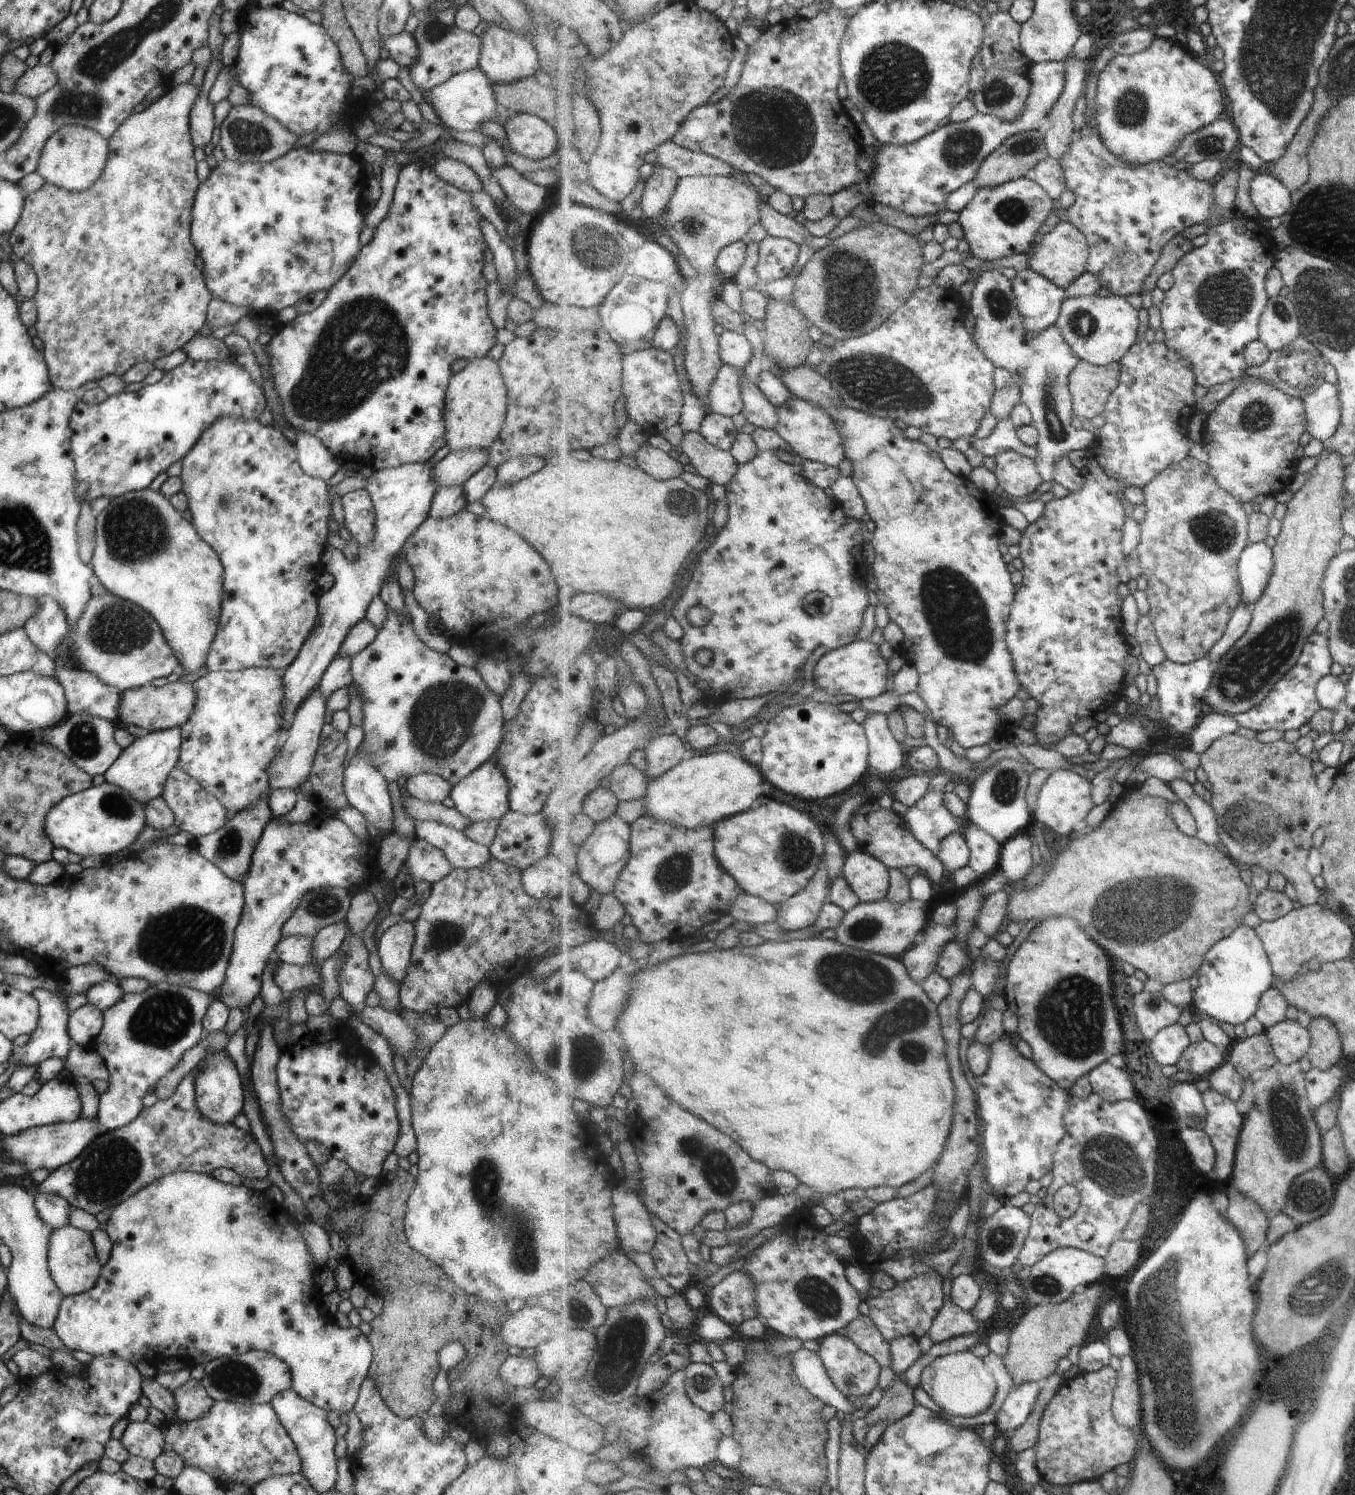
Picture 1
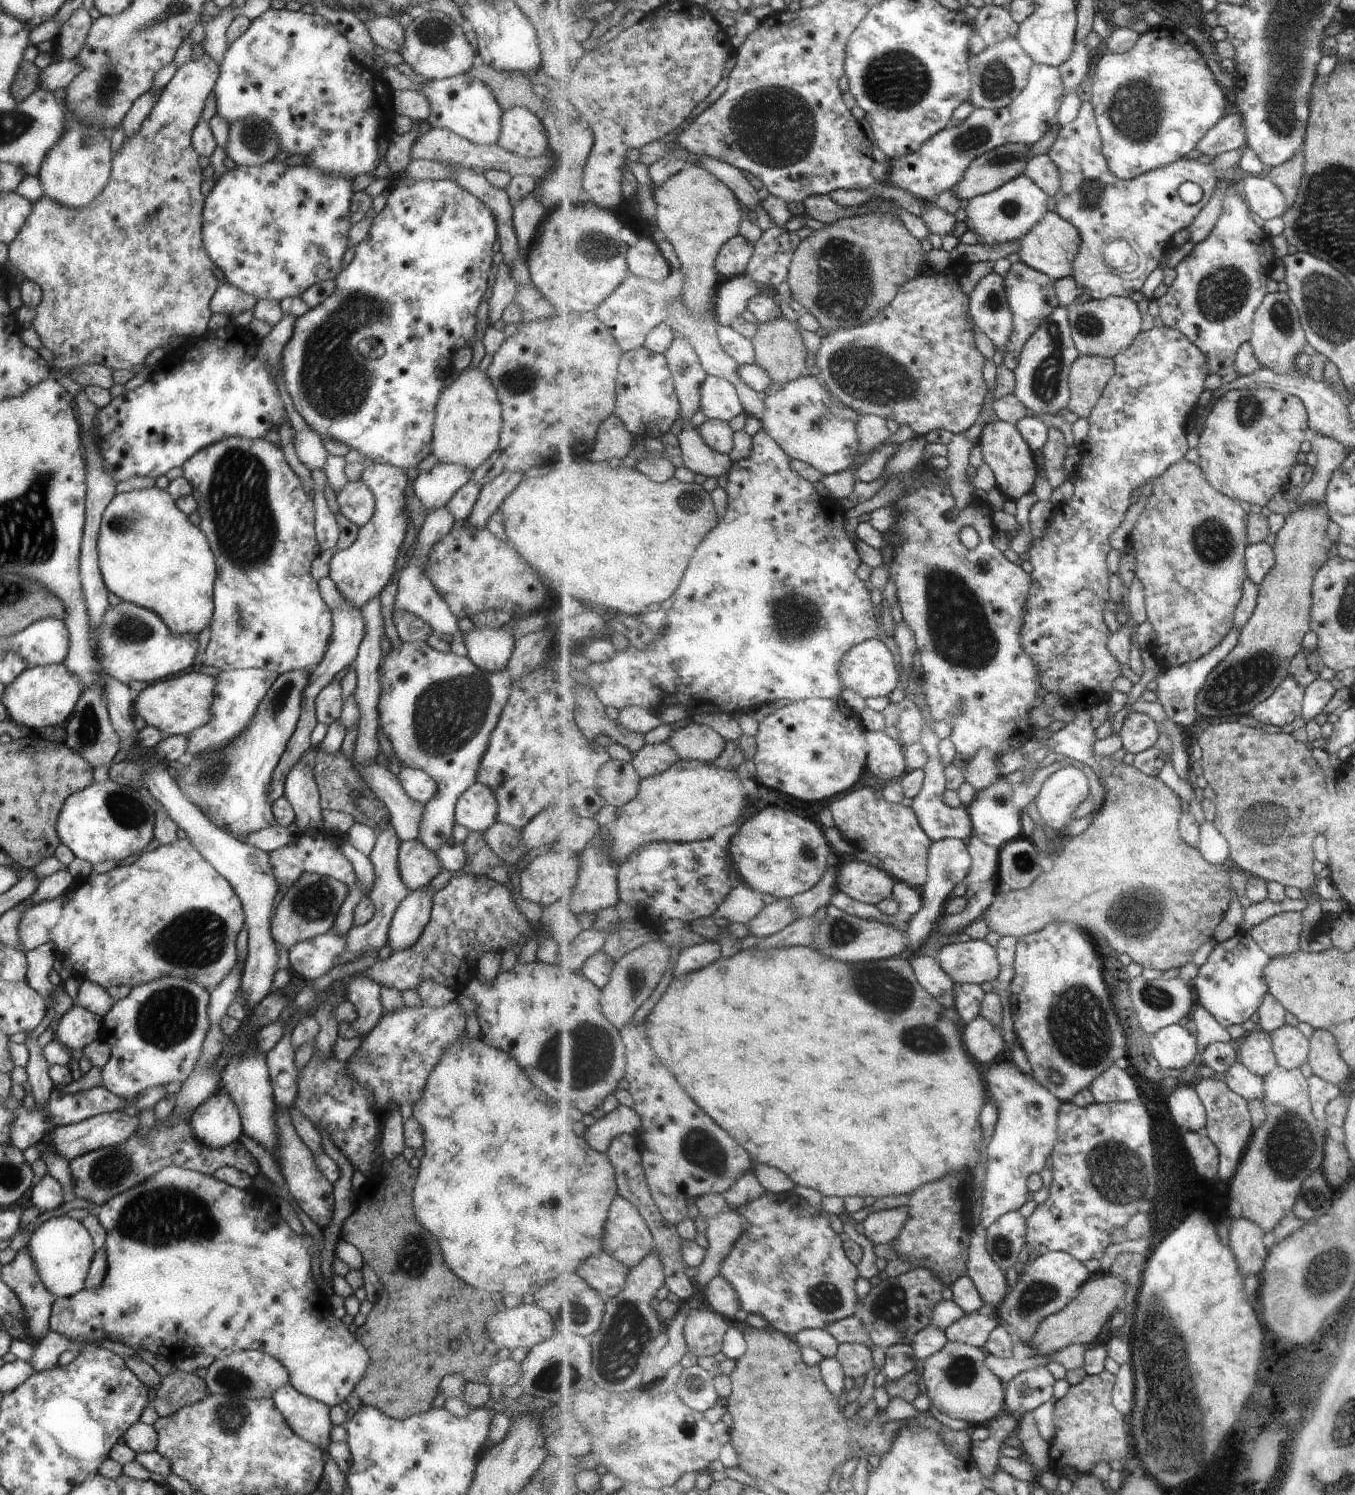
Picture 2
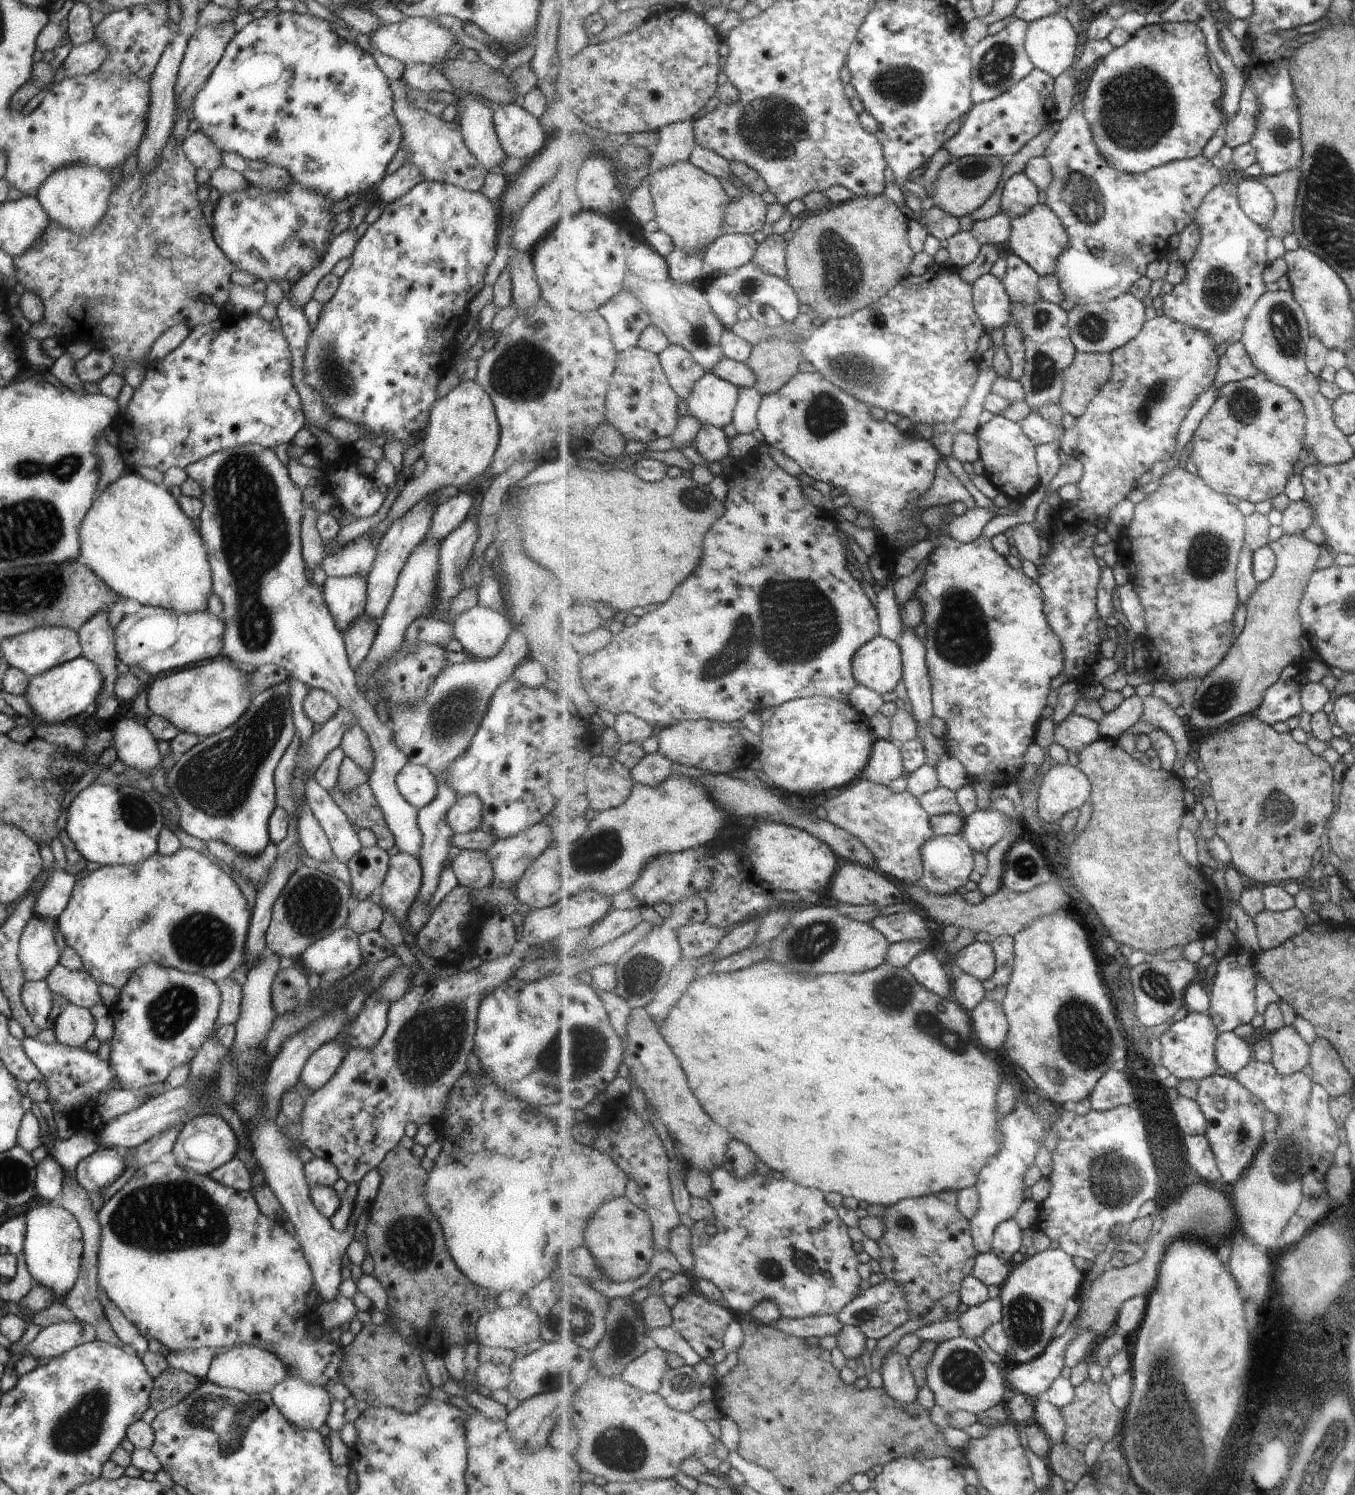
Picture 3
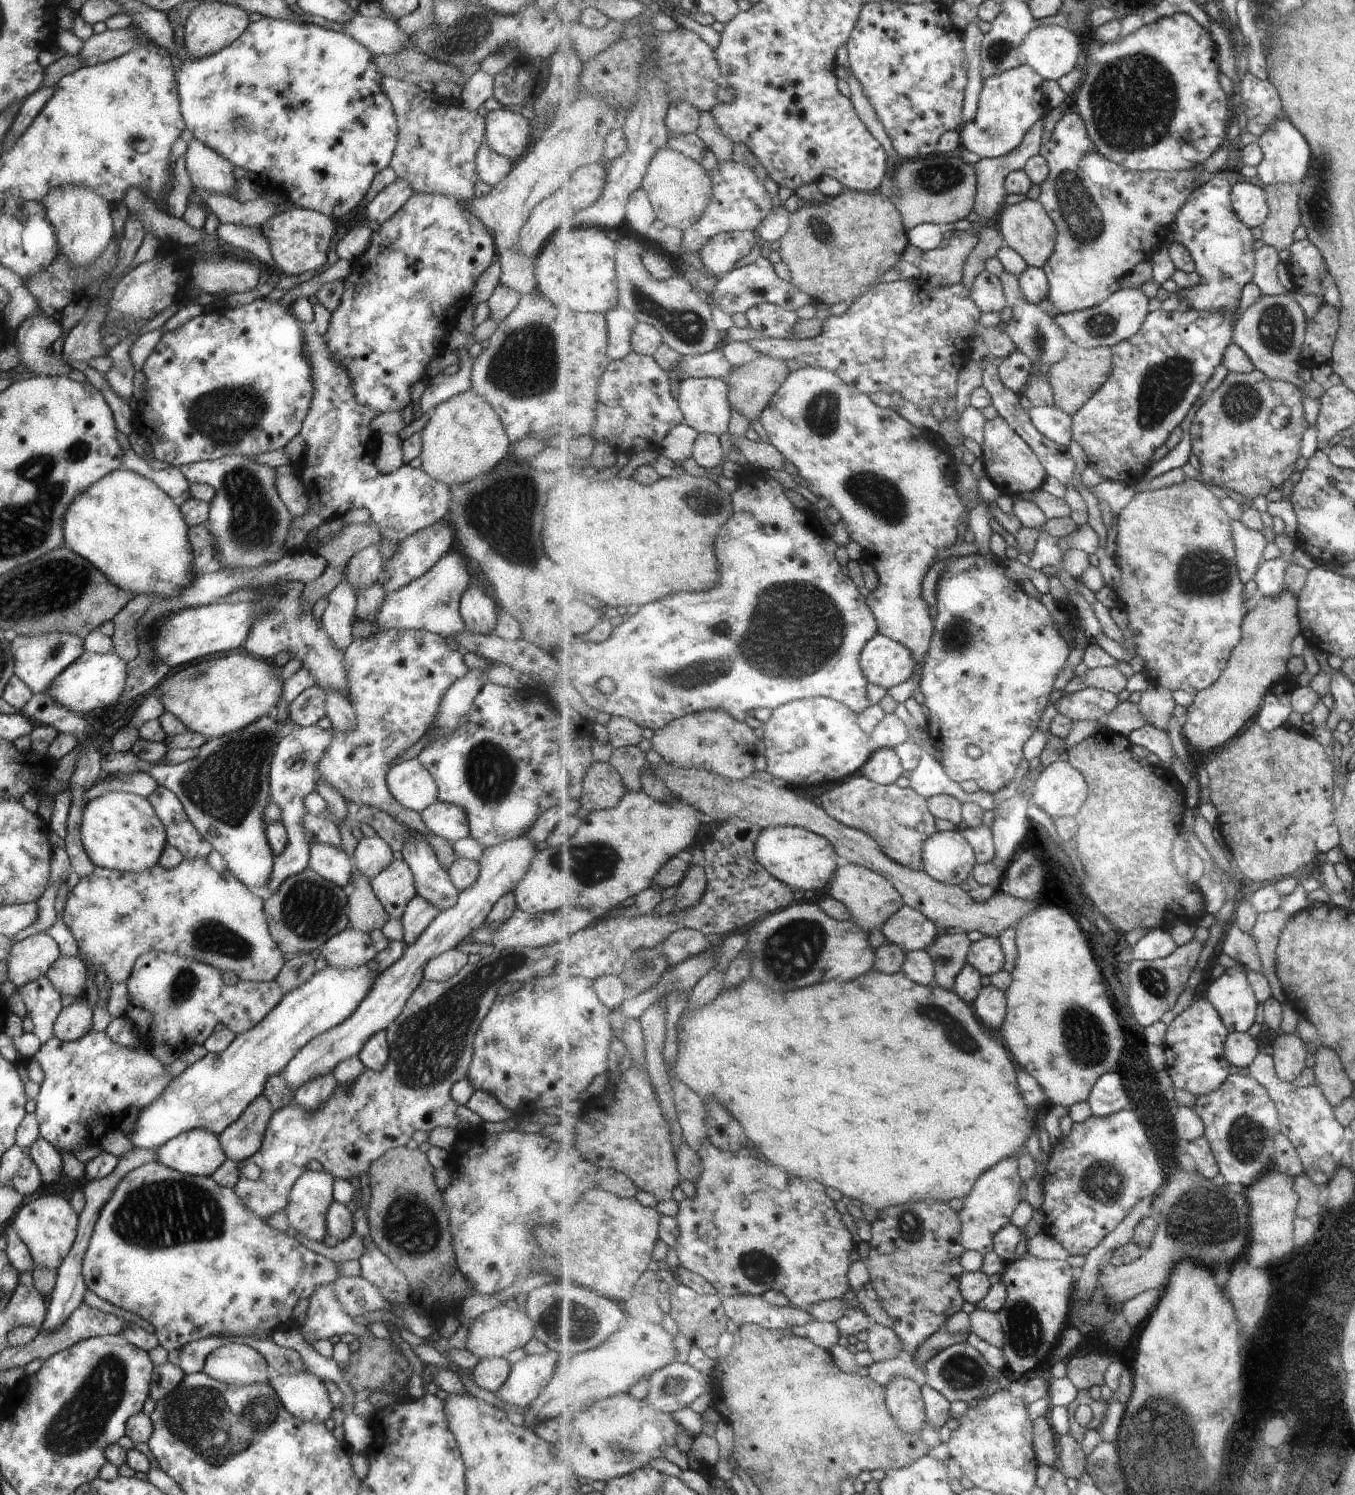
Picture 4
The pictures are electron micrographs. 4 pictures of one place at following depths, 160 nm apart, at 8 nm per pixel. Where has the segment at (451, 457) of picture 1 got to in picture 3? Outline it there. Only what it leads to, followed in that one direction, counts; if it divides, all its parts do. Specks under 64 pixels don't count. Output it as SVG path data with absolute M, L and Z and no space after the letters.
M426 495L413 504L399 518L391 522L387 530L382 534L382 538L376 548L373 564L366 576L366 603L364 606L364 613L377 624L377 628L395 588L397 575L414 546L424 538L424 534L430 525L433 511L434 506L428 501Z

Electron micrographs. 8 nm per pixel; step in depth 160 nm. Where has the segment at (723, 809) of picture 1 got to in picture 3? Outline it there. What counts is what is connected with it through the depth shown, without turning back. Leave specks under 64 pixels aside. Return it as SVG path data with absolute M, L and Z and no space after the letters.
M673 773L663 784L656 787L635 783L631 796L614 809L600 811L585 836L575 842L553 844L547 847L516 880L515 897L518 902L527 904L531 909L542 909L551 906L563 897L574 897L587 889L595 889L610 897L629 890L646 868L646 864L660 854L684 851L702 846L711 847L723 830L727 815L714 798L695 779Z

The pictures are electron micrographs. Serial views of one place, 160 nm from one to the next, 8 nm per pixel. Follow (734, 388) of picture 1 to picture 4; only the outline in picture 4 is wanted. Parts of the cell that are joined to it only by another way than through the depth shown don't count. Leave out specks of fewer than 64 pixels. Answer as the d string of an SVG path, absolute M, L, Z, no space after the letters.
M683 379L677 400L687 426L691 426L699 435L711 434L719 437L730 433L733 411L729 388L723 379Z

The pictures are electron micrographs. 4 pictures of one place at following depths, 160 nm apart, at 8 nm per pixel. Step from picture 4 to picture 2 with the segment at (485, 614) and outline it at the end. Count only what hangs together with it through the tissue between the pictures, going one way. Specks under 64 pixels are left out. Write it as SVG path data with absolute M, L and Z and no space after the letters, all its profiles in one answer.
M473 628L462 638L466 657L484 671L503 670L511 656L514 638L500 628Z

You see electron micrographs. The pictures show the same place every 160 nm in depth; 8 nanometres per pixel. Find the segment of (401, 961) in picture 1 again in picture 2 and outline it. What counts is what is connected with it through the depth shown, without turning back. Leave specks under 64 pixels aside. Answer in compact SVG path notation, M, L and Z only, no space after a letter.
M427 886L408 891L407 896L396 906L386 934L386 944L392 951L410 947L427 924L433 894L431 890L426 890Z

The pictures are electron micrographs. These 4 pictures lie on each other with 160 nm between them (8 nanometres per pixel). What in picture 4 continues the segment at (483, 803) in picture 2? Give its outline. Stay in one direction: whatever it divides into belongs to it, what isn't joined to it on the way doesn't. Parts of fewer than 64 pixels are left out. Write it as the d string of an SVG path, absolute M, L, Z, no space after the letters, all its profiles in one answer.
M433 802L419 812L419 818L431 834L451 844L469 835L463 810L453 804Z

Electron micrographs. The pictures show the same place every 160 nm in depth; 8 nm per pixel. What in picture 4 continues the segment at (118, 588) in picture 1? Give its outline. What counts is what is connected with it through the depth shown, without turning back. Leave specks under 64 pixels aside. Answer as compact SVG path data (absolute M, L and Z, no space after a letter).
M113 470L87 486L75 496L75 500L67 504L61 520L63 546L87 560L95 569L101 570L108 582L123 590L135 595L153 594L159 598L171 598L194 577L191 574L194 554L189 548L188 527L183 522L178 506L178 502L163 494L151 480L129 470Z

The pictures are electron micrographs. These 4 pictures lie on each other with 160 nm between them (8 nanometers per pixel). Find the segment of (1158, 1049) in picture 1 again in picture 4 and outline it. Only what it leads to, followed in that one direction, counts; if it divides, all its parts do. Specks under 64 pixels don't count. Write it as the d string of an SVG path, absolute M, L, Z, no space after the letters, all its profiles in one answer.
M1194 998L1194 1003L1170 1023L1163 1046L1165 1069L1176 1089L1189 1091L1197 1098L1219 1090L1231 1072L1239 1072L1225 1058L1225 1046L1230 1031L1219 1015L1219 1010L1207 998Z

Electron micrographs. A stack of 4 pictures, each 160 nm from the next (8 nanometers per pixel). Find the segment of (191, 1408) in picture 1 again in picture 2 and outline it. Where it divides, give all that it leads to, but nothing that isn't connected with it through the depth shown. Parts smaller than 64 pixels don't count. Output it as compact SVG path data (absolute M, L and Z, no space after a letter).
M173 1368L154 1391L155 1398L151 1404L161 1417L177 1412L182 1406L196 1403L207 1394L204 1379Z

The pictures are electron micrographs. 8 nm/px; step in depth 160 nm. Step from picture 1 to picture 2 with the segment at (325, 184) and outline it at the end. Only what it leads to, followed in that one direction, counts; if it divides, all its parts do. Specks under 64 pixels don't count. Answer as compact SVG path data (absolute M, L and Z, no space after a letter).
M267 161L260 165L245 166L235 165L234 168L225 169L213 184L210 193L204 198L201 207L201 240L203 250L207 256L223 273L223 280L228 285L234 286L245 294L254 296L256 300L269 299L280 301L286 296L299 296L306 288L312 284L325 279L333 280L336 274L341 270L341 257L348 248L348 230L352 225L352 218L349 214L349 205L351 198L351 181L341 175L325 174L322 170L314 166L303 163L299 166L286 165L283 162Z

